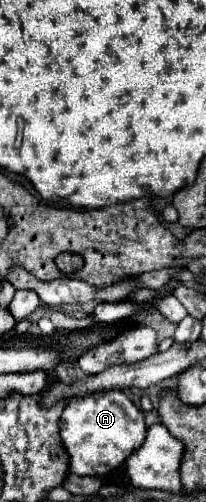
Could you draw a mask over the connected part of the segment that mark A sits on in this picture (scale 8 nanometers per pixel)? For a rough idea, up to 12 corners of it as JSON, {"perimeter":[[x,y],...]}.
{"perimeter":[[122,390],[72,398],[60,422],[70,472],[106,476],[146,436]]}

